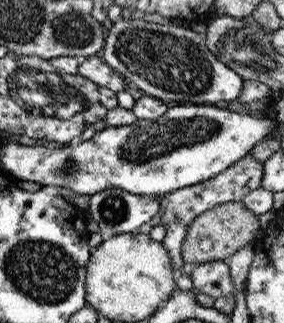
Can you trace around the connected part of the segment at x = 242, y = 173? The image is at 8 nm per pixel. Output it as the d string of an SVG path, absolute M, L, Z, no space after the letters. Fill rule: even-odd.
M247 154L234 161L233 164L228 165L221 173L214 175L211 179L176 189L161 196L158 209L161 214L160 225L165 228L165 238L160 243L168 253L172 270L176 274L178 274L179 268L183 265L183 260L181 260L181 241L185 237L187 224L191 223L194 217L197 217L206 209L215 207L215 205L241 201L246 193L260 187L262 173L262 162Z

